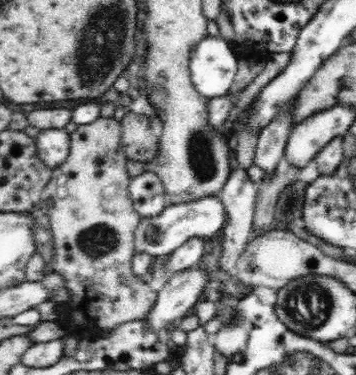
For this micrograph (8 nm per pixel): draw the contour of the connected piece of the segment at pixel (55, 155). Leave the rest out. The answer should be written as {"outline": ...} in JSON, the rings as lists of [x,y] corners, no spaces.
{"outline":[[[66,128],[40,130],[36,137],[37,155],[47,167],[56,168],[68,158],[70,135]]]}

